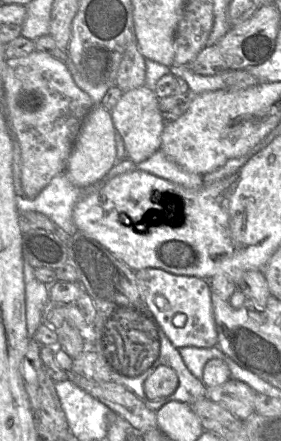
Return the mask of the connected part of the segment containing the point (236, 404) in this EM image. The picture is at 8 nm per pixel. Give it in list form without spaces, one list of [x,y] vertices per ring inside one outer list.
[[[230,378],[223,385],[207,388],[207,397],[241,421],[255,412],[256,392],[246,383]]]

